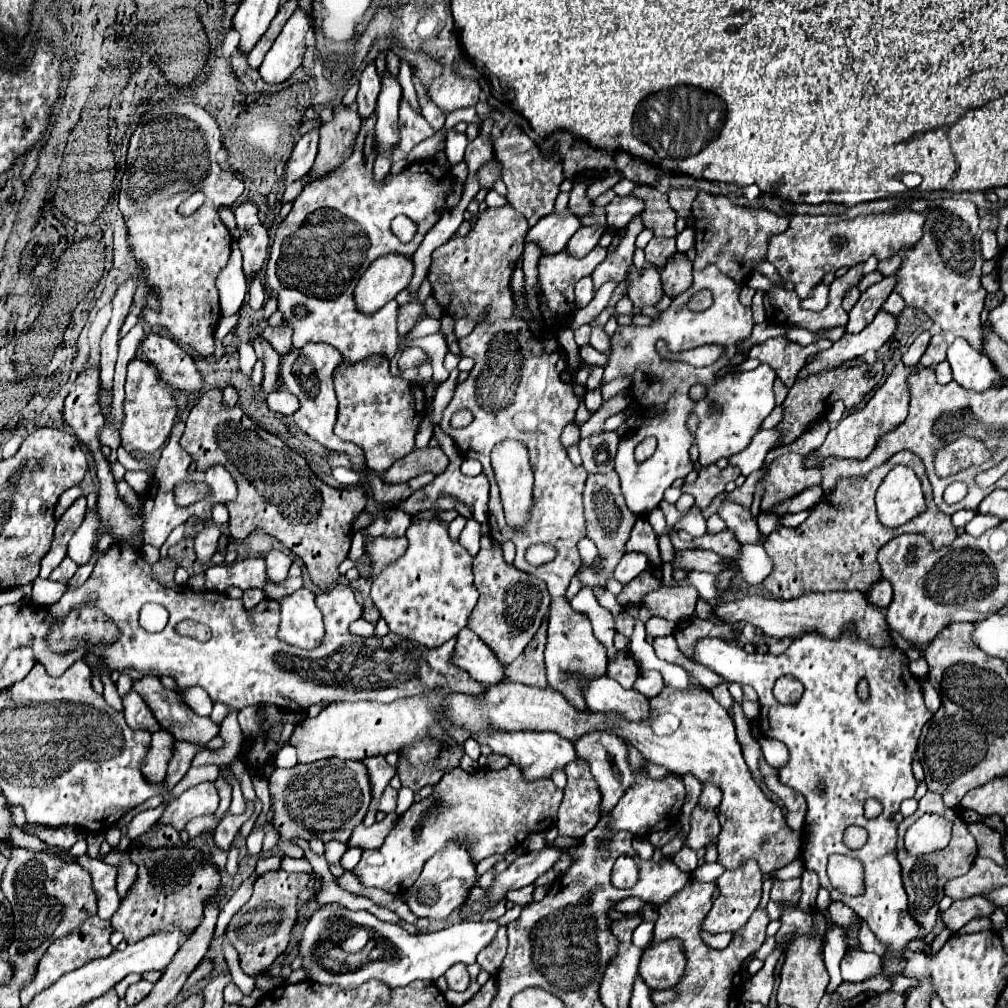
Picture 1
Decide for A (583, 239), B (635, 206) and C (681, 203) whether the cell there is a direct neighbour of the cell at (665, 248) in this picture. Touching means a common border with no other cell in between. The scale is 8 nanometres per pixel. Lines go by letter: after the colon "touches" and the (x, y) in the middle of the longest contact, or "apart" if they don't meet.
A: apart
B: apart
C: apart

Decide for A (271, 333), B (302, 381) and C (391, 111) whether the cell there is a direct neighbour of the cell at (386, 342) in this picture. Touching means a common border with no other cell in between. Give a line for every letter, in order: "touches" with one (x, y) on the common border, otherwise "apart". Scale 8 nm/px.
A: touches (292, 330)
B: touches (320, 342)
C: touches (376, 131)

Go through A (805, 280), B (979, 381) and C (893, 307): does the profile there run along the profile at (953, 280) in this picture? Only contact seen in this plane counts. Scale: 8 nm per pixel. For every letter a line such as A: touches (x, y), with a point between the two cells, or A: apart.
A: touches (921, 235)
B: touches (968, 342)
C: touches (900, 295)

